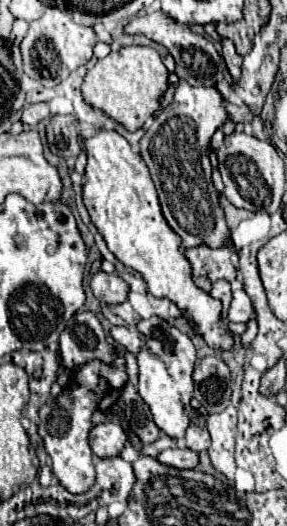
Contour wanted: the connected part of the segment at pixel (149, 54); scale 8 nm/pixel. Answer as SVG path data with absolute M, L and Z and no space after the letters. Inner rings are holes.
M130 45L112 51L108 57L96 61L96 65L86 73L82 83L82 97L88 105L102 111L110 119L124 125L126 131L136 131L152 117L168 89L168 69L164 67L160 55L152 47Z

